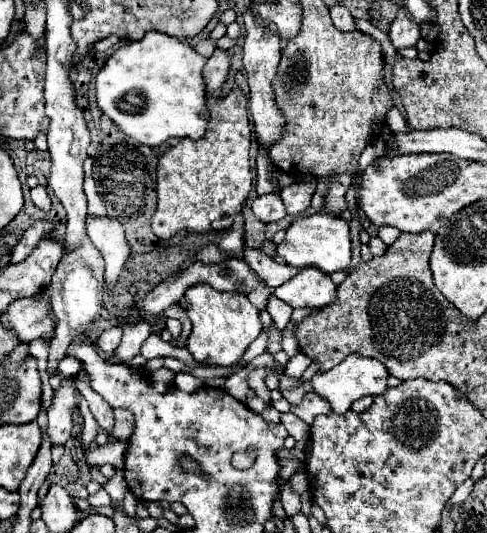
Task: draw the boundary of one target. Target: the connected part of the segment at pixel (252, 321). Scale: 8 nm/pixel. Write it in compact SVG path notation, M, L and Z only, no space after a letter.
M198 283L186 291L184 301L188 301L188 317L192 321L192 333L186 339L186 349L194 361L202 365L236 365L246 353L248 345L262 331L258 309L242 293L222 293L206 283Z

